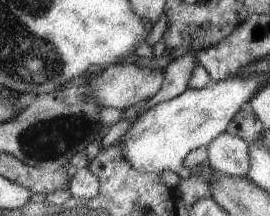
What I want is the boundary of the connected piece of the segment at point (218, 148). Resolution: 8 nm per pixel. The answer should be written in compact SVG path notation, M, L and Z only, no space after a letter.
M222 132L207 145L209 165L219 173L246 177L250 171L251 150L244 139Z

